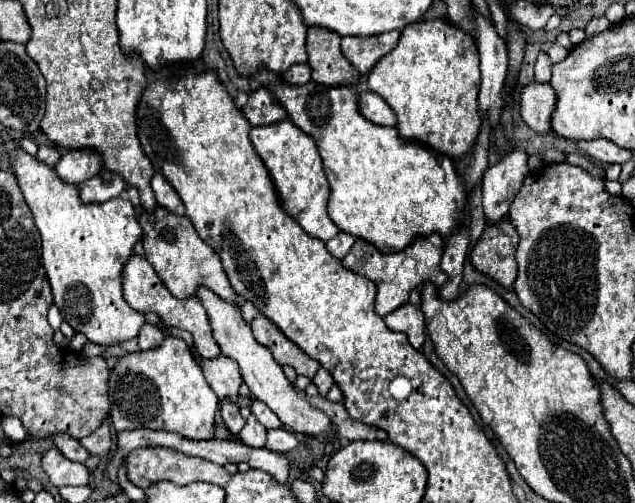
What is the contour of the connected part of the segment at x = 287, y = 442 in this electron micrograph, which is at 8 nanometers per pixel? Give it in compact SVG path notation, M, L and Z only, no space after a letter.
M275 428L275 430L267 432L267 444L265 444L265 448L273 450L273 452L287 452L287 450L293 450L295 446L297 446L297 438L289 436L285 430Z

